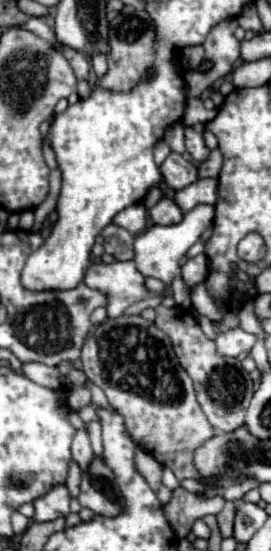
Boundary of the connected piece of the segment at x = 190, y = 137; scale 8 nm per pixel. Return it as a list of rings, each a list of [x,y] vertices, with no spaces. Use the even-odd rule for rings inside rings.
[[[185,128],[185,148],[195,162],[203,162],[209,158],[209,150],[203,142],[203,130],[199,128]]]

